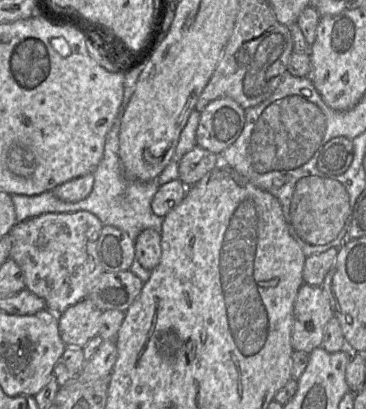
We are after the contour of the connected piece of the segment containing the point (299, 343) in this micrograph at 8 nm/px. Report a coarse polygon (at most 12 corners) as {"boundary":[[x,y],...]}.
{"boundary":[[303,283],[294,302],[294,350],[321,347],[333,311],[322,287]]}

